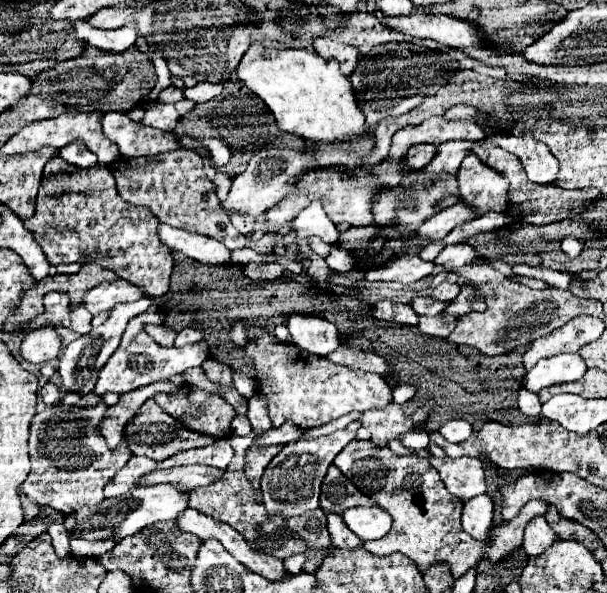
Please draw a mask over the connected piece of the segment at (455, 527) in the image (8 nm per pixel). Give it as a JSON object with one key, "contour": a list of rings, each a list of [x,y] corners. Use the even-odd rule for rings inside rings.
{"contour":[[[351,441],[337,457],[335,465],[345,473],[347,479],[355,483],[359,491],[365,491],[381,509],[385,509],[393,517],[391,531],[383,539],[365,541],[363,547],[371,551],[373,555],[389,555],[389,553],[403,553],[409,559],[413,559],[421,573],[425,567],[429,567],[435,561],[445,561],[453,567],[453,575],[461,577],[469,567],[477,565],[483,557],[487,557],[491,563],[497,563],[505,555],[509,555],[513,549],[517,549],[523,543],[523,531],[527,523],[533,517],[545,515],[547,503],[545,501],[529,501],[515,519],[504,521],[501,525],[491,525],[487,543],[479,543],[473,537],[469,537],[461,527],[461,513],[463,513],[463,501],[455,495],[449,495],[445,485],[441,483],[437,471],[427,463],[427,459],[417,455],[395,455],[387,449],[377,449],[375,445],[361,445],[359,451],[353,451],[353,445],[359,447],[357,441]],[[357,463],[363,463],[361,467],[355,467]]]}

